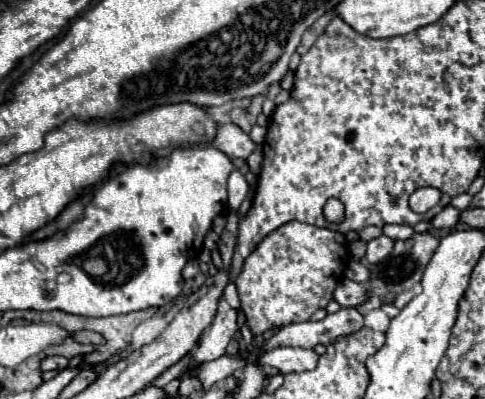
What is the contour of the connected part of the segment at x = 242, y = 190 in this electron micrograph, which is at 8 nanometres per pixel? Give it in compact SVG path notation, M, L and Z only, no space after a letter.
M233 170L231 176L229 176L229 208L231 210L239 210L241 202L245 200L247 192L249 192L249 184L245 180L245 176L239 172L239 170Z

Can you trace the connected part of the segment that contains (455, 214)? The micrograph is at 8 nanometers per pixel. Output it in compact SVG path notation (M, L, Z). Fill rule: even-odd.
M445 206L441 214L437 214L433 220L431 220L433 228L435 230L451 230L455 228L457 224L461 224L461 218L459 218L459 210L453 208L453 206Z

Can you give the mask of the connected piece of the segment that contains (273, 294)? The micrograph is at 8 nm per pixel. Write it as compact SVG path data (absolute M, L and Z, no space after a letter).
M287 222L267 234L245 258L243 270L235 278L241 308L251 332L263 334L271 328L305 322L315 310L327 308L349 260L349 242L345 236L327 228Z

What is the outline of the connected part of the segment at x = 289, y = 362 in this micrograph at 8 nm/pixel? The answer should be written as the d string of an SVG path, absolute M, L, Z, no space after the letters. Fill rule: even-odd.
M275 348L265 352L257 362L263 366L273 366L281 374L291 374L291 372L305 372L313 370L317 366L317 354L315 350L309 348Z

